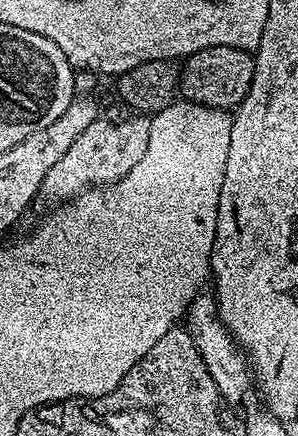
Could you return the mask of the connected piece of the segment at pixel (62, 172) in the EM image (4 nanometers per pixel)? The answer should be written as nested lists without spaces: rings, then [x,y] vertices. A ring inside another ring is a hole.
[[[129,115],[126,121],[95,120],[71,144],[67,153],[59,162],[50,167],[42,181],[40,200],[64,203],[72,201],[78,193],[90,187],[113,185],[123,179],[147,155],[147,147],[151,139],[151,120],[145,115]]]

